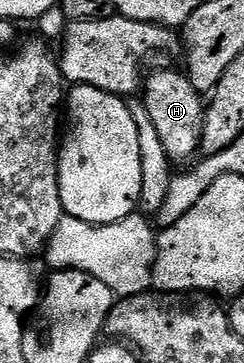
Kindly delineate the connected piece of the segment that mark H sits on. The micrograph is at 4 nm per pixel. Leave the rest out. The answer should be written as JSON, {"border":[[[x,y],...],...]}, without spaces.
{"border":[[[180,69],[177,70],[153,70],[150,74],[148,71],[143,82],[143,99],[147,113],[159,134],[159,144],[163,144],[163,148],[166,149],[166,156],[173,164],[185,162],[193,153],[198,153],[201,145],[201,133],[205,131],[205,112],[207,109],[202,95],[198,94],[188,77]]]}

